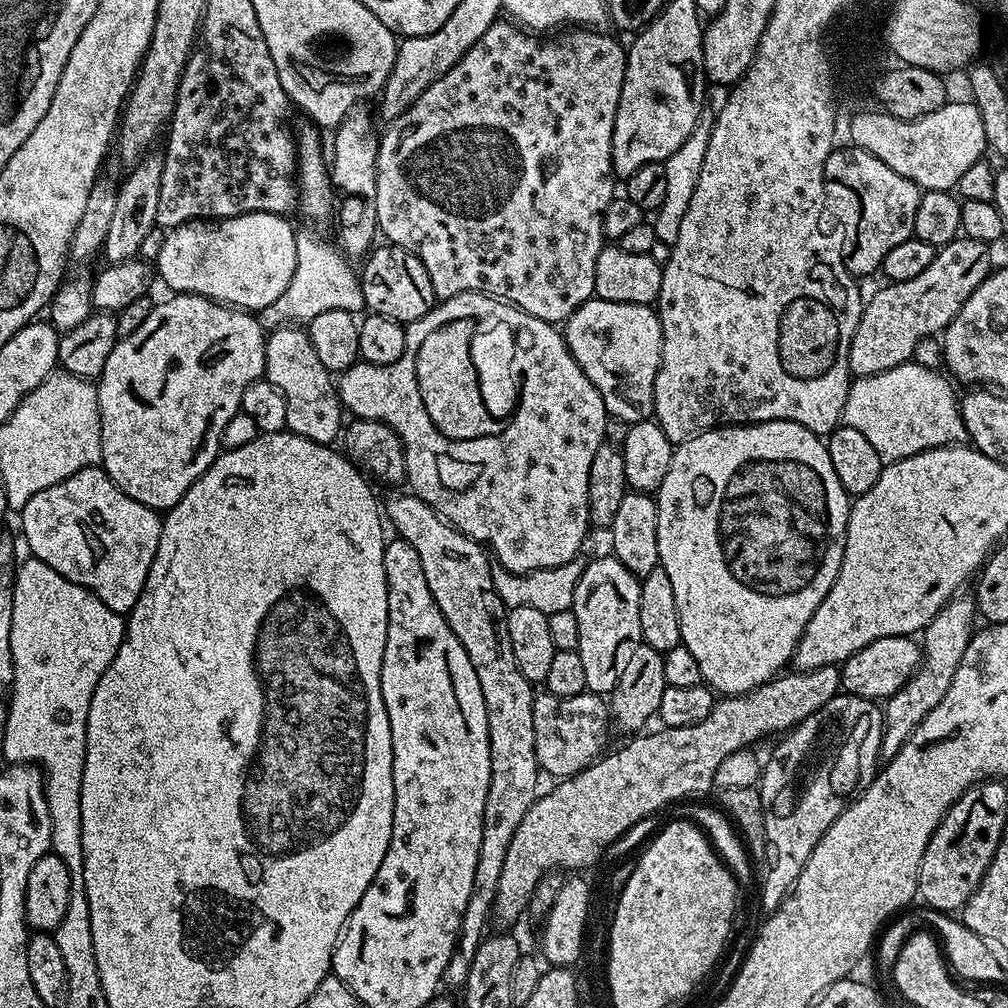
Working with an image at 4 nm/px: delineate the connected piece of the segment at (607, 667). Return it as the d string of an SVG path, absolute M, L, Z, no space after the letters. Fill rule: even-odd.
M611 554L600 556L597 560L588 560L582 570L582 578L578 578L578 590L574 590L572 613L578 618L578 646L576 651L582 658L582 670L586 674L587 691L597 694L610 694L622 678L622 670L641 644L640 623L638 622L638 594L640 580L618 558Z

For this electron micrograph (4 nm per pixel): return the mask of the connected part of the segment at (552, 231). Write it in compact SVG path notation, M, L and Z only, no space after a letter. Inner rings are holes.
M497 22L492 24L490 30L486 30L486 34L482 34L482 38L478 38L478 42L474 42L474 46L470 46L470 50L466 50L464 57L450 71L442 74L442 78L434 81L398 119L391 121L385 127L388 129L382 132L382 135L379 137L380 148L378 149L378 158L376 159L379 231L382 233L383 239L384 236L388 239L385 241L389 245L404 248L406 251L414 253L422 262L422 266L426 266L426 274L430 274L430 286L434 290L437 301L449 300L451 296L457 296L463 292L481 292L483 296L494 296L501 300L506 300L510 304L515 304L517 308L521 308L523 312L530 314L533 318L542 318L547 324L560 326L563 325L565 320L570 318L570 314L574 314L574 310L578 310L578 306L582 306L587 300L593 299L594 296L594 266L598 266L598 254L606 247L604 211L606 206L610 206L610 202L614 199L614 191L612 192L612 180L614 181L614 173L612 171L614 118L618 114L618 102L622 94L622 82L626 74L628 54L623 43L620 45L614 37L600 32L604 30L589 30L584 26L576 26L571 30L561 31L551 38L541 38L539 35L529 34L523 27L517 26L515 23L507 23Z

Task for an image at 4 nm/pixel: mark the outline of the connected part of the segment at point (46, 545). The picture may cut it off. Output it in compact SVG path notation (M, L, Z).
M93 466L70 474L62 482L46 490L38 490L30 502L18 514L20 528L24 531L24 540L35 559L46 562L62 578L78 586L91 590L110 610L127 614L138 602L144 589L154 554L158 550L161 517L157 509L147 508L142 502L130 498L111 480L103 467Z

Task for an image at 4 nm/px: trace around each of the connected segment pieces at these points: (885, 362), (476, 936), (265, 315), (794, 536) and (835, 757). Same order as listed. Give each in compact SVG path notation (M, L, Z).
M961 235L939 249L934 262L930 262L930 266L926 266L926 270L922 270L918 278L885 283L885 288L878 289L869 300L867 297L863 301L858 326L850 342L849 373L853 377L873 376L882 370L909 363L916 355L918 342L943 333L948 323L958 314L958 310L962 310L966 298L970 298L970 294L974 294L976 287L993 271L994 263L992 264L992 256L988 252L991 252L989 245Z
M407 495L392 496L388 504L386 500L387 523L399 539L414 546L418 562L422 562L422 574L426 574L426 586L430 586L430 594L434 594L442 618L446 618L450 630L454 630L454 638L462 642L462 650L466 650L466 658L470 658L470 666L474 666L474 674L478 674L478 686L482 686L482 698L486 702L490 790L486 794L482 818L482 846L478 846L478 866L474 866L470 902L466 902L460 933L456 935L456 949L450 954L443 979L445 985L460 990L470 974L474 954L486 935L484 927L488 924L488 915L498 902L498 878L502 878L510 838L514 838L514 830L518 830L522 818L526 818L526 810L530 810L536 800L536 787L542 779L534 750L534 684L518 670L518 662L514 662L508 612L492 581L489 553L442 519L421 496Z
M300 228L295 236L295 270L290 280L290 286L276 303L263 309L259 315L261 327L266 330L279 328L285 324L307 324L327 310L346 310L353 314L361 313L365 309L364 295L360 284L359 275L352 270L353 265L343 256L343 253L333 244L322 240L316 233Z
M789 420L717 426L698 434L693 440L675 445L670 470L666 470L666 478L662 478L662 486L654 493L654 499L658 510L659 567L666 570L670 583L674 585L674 602L678 602L680 619L680 643L690 650L690 654L694 654L698 670L702 670L703 683L724 696L740 696L781 675L789 667L796 643L806 630L806 622L810 622L814 610L818 610L822 598L826 598L830 586L834 586L834 578L842 566L850 497L842 482L838 482L838 474L834 474L827 443L815 432L806 430L806 426Z
M841 694L830 698L830 702L826 702L826 706L822 706L822 710L814 710L814 714L810 714L810 718L806 718L802 723L797 724L795 728L791 729L787 734L781 735L779 739L775 741L775 743L777 742L776 749L769 754L768 760L766 756L766 759L763 761L760 783L758 785L760 797L762 798L762 806L766 814L766 841L770 845L770 856L772 852L772 861L769 862L768 869L764 872L764 881L760 884L760 904L765 908L765 913L771 914L775 912L776 909L780 907L780 903L792 893L792 887L798 882L798 878L802 874L802 870L806 866L810 854L814 854L814 846L818 846L822 834L826 834L826 830L830 830L832 823L844 813L846 801L857 791L856 783L860 780L860 771L862 771L863 768L870 767L872 763L881 759L880 743L883 740L883 732L884 713L881 705L877 703L877 701L864 700L860 696Z

